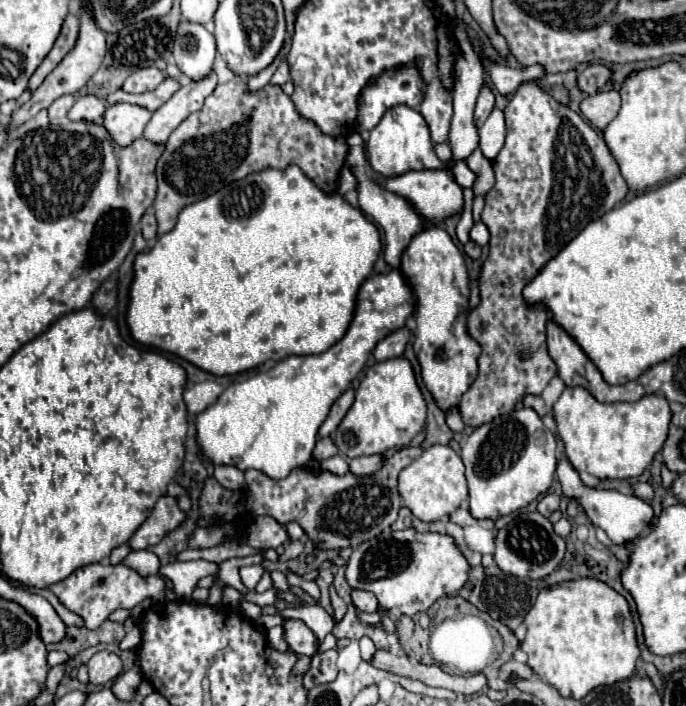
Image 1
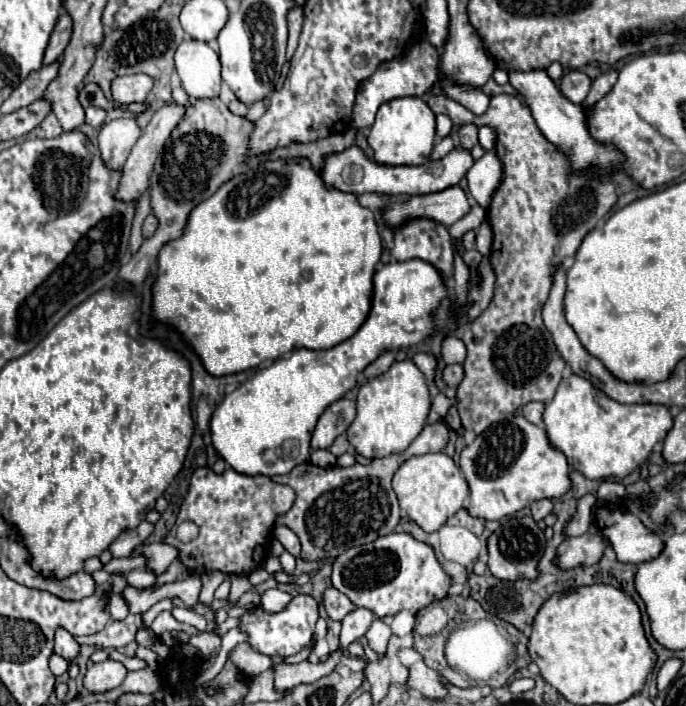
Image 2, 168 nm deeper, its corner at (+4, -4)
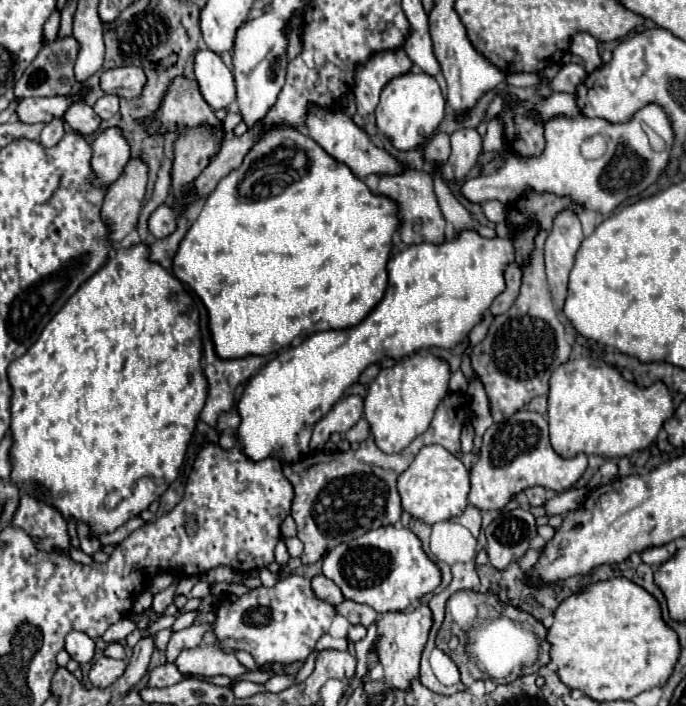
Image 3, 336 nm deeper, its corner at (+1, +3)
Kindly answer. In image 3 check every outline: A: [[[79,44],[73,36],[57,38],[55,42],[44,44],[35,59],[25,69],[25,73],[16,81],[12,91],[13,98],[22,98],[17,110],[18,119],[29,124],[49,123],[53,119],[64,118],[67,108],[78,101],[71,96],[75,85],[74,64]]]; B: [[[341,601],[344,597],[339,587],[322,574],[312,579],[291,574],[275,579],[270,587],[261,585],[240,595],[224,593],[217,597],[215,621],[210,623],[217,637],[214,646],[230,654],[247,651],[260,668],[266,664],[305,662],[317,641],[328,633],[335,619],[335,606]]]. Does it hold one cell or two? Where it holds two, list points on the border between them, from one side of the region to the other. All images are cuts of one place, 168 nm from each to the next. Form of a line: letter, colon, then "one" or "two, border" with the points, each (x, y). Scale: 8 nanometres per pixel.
A: two, border (70, 95), (31, 96), (27, 94), (22, 98)
B: two, border (310, 579), (310, 589), (320, 599), (326, 600), (334, 606)

